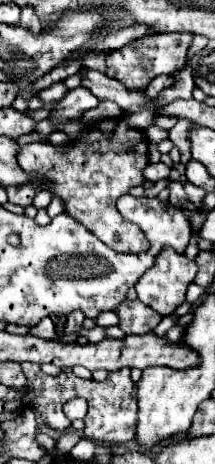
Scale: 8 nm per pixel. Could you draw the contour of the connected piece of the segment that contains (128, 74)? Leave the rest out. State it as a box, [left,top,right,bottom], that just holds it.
[107,32,191,88]

